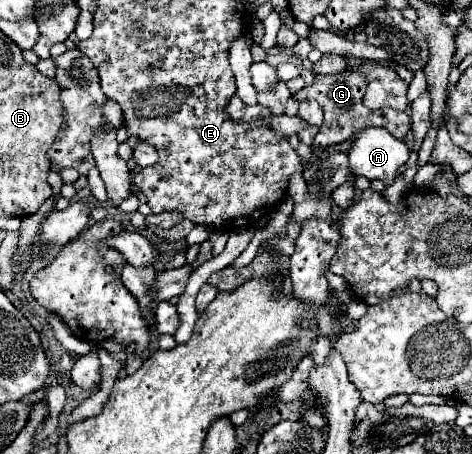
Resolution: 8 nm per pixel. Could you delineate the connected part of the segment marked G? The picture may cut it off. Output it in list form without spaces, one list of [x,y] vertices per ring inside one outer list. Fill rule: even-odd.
[[[346,68],[340,74],[316,76],[316,82],[312,86],[304,88],[304,90],[306,90],[308,98],[316,100],[324,108],[324,124],[320,126],[320,132],[314,138],[316,148],[328,148],[328,146],[340,144],[346,138],[350,138],[350,134],[354,134],[356,130],[362,130],[362,128],[368,128],[368,126],[382,126],[398,140],[404,140],[410,132],[410,116],[406,112],[397,111],[390,107],[368,110],[362,104],[362,96],[364,96],[364,90],[366,90],[366,78],[362,78],[362,74],[358,74],[356,70]]]

